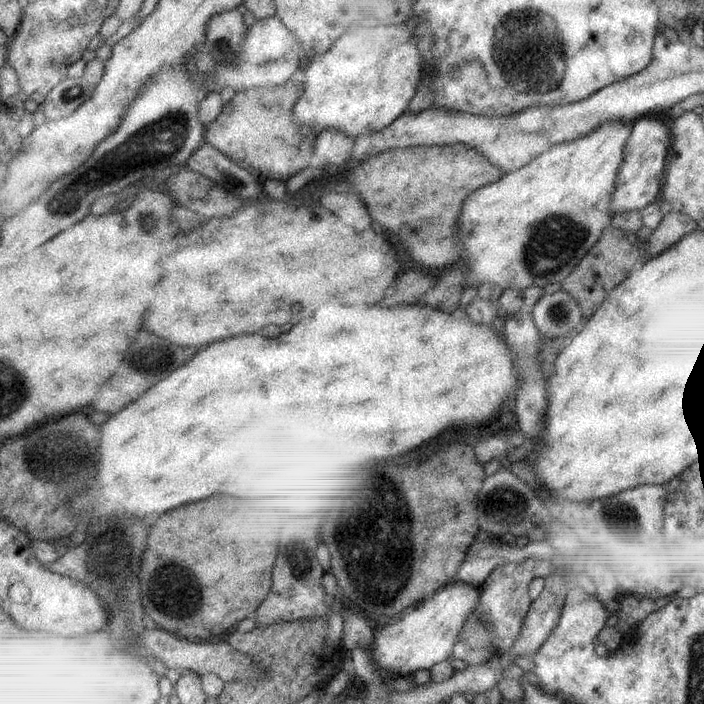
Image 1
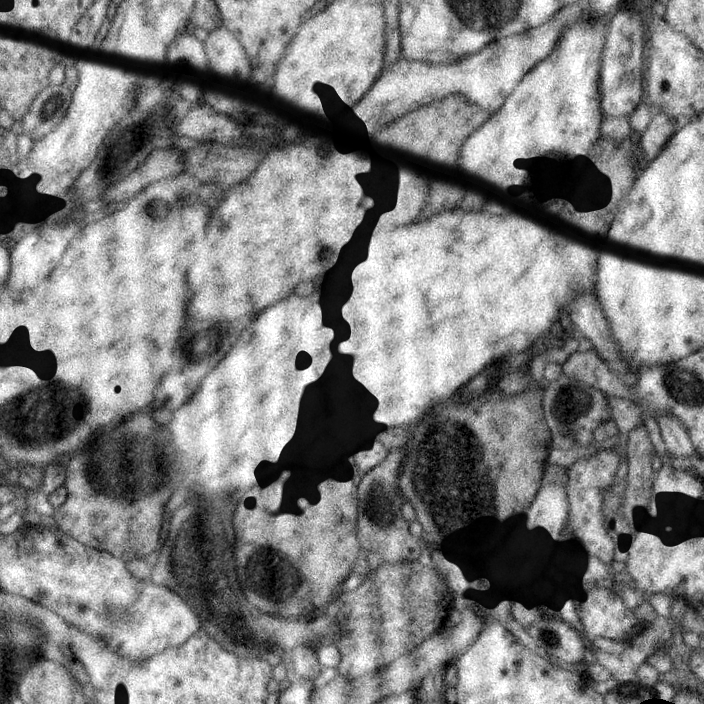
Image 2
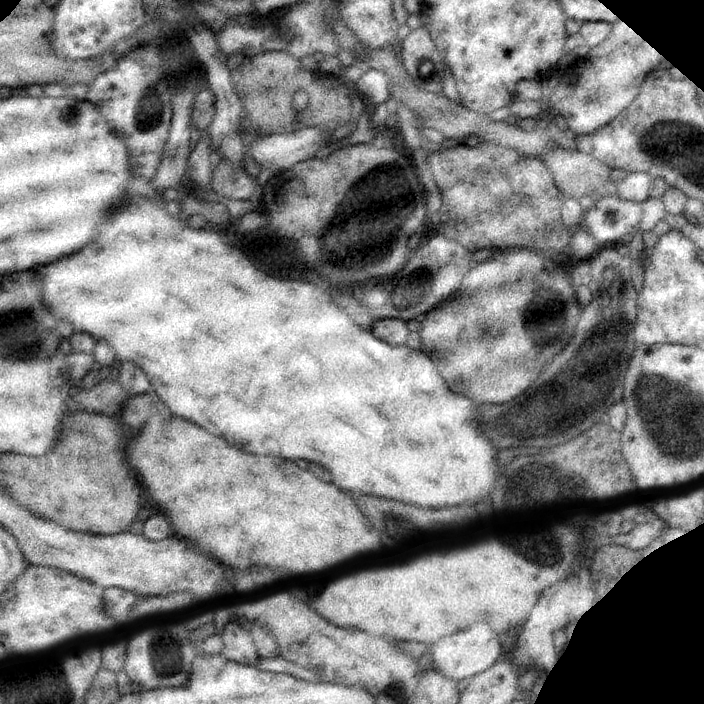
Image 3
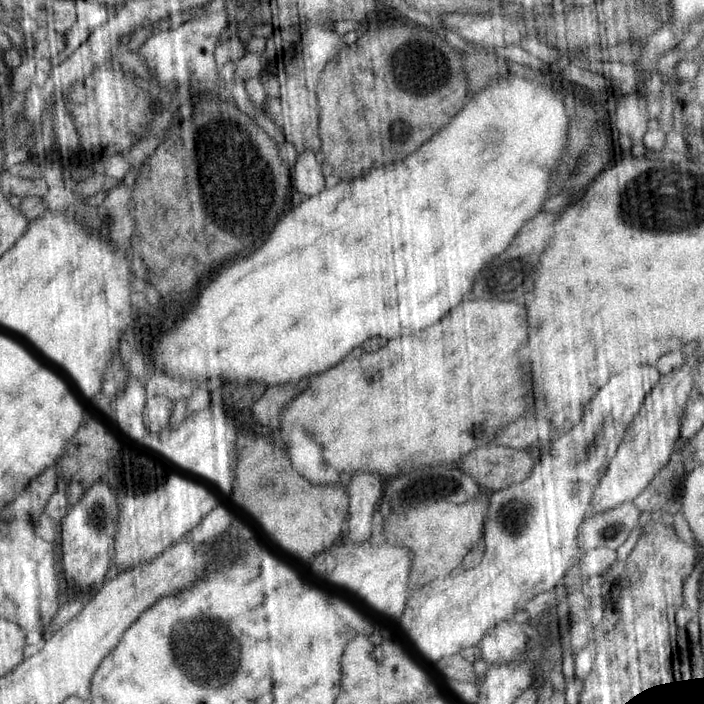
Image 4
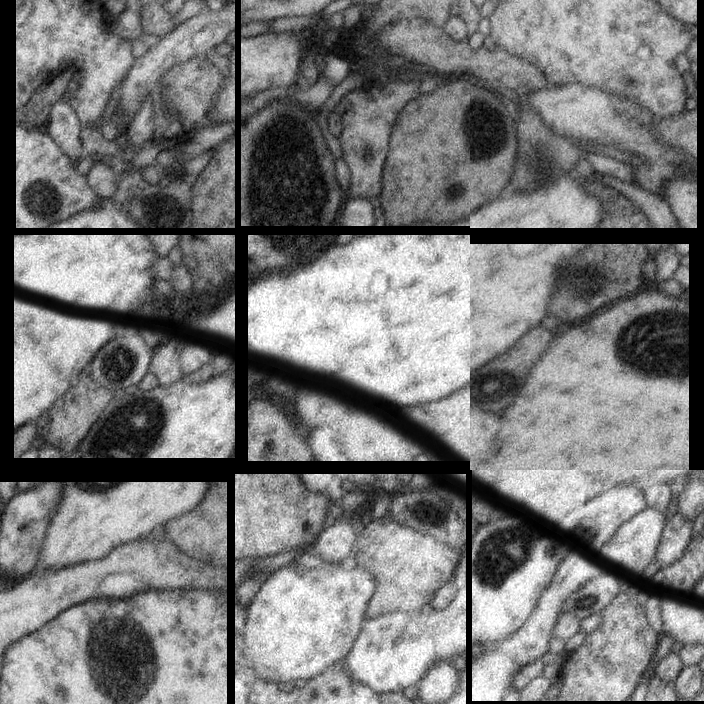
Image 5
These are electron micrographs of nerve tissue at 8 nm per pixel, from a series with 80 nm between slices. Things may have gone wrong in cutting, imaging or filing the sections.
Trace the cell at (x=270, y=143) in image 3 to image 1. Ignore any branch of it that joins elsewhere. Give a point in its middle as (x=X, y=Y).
(x=429, y=633)

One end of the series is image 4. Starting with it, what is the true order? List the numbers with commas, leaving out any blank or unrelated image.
4, 5, 1, 2, 3

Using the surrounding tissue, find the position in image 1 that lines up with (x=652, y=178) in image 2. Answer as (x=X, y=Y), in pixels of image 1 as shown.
(x=656, y=269)

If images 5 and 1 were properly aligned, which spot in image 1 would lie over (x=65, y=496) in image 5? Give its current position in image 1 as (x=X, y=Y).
(x=588, y=212)

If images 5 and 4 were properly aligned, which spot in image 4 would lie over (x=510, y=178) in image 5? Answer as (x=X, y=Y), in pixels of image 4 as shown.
(x=459, y=103)

